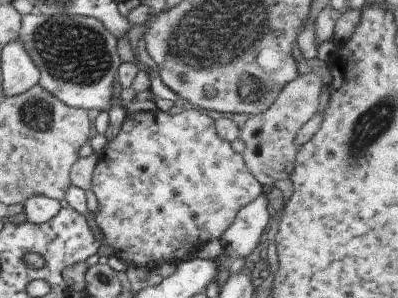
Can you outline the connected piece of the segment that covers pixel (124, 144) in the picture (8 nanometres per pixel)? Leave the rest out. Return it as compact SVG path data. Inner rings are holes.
M189 106L172 115L160 110L128 113L118 133L100 150L92 170L91 190L97 202L94 221L101 231L97 239L126 265L152 268L188 260L204 243L221 238L238 211L265 188L250 174L242 154L234 152L230 142L216 136L214 120L197 107Z

